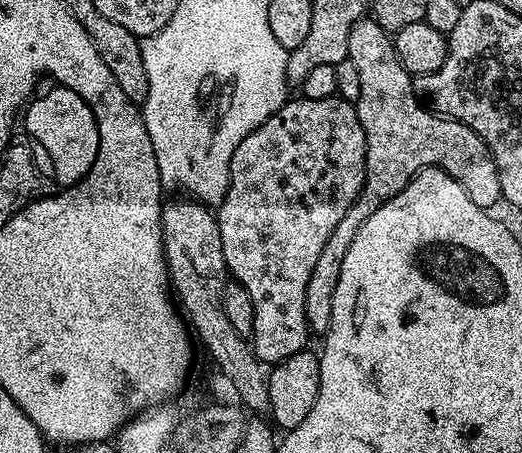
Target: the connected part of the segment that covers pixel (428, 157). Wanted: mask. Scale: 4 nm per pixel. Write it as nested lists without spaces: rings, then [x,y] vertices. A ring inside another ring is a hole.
[[[365,16],[350,28],[350,48],[348,49],[348,61],[358,68],[358,77],[362,88],[358,91],[358,100],[354,103],[356,115],[362,124],[362,132],[366,136],[366,164],[364,165],[364,187],[356,197],[356,202],[350,204],[346,216],[338,220],[338,225],[334,227],[334,232],[326,239],[326,244],[322,248],[322,253],[318,255],[318,260],[314,263],[314,272],[310,272],[310,284],[306,284],[306,320],[308,329],[313,335],[323,336],[328,333],[330,328],[330,316],[334,316],[334,288],[338,288],[338,272],[342,268],[342,260],[346,260],[346,252],[350,244],[354,244],[354,236],[406,184],[410,179],[415,178],[422,170],[427,170],[429,166],[436,166],[442,172],[446,172],[462,188],[466,188],[466,196],[478,204],[478,208],[491,211],[492,206],[501,205],[502,184],[498,184],[498,168],[488,151],[488,145],[483,142],[474,131],[466,124],[455,122],[453,118],[443,117],[431,109],[426,108],[416,93],[413,75],[402,68],[398,60],[396,43],[393,35],[387,34],[376,22],[375,18]]]

